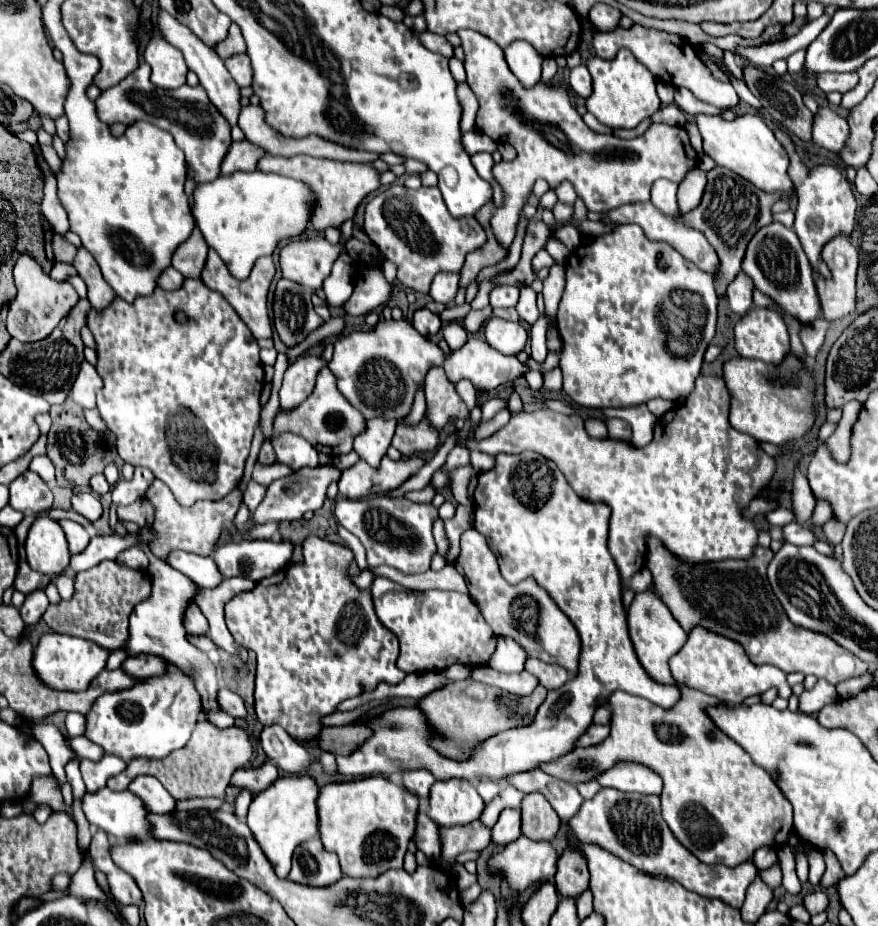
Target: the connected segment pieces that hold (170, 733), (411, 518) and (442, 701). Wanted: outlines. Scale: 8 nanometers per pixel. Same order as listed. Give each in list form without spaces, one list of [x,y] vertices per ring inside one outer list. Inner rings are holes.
[[[180,670],[180,676],[168,676],[166,672],[156,678],[144,680],[144,684],[136,684],[136,688],[124,690],[124,692],[108,692],[108,696],[100,696],[92,710],[86,714],[86,738],[100,744],[106,754],[116,754],[124,762],[130,762],[134,758],[164,758],[170,752],[182,748],[192,734],[192,728],[196,720],[200,718],[200,694],[194,688],[194,680],[190,676],[184,676]]]
[[[370,496],[364,500],[338,500],[334,514],[346,530],[360,538],[370,568],[386,564],[406,574],[430,570],[430,560],[436,552],[432,522],[438,518],[438,510],[434,506],[416,504],[406,498]]]
[[[468,678],[468,680],[448,680],[442,688],[418,700],[416,706],[424,712],[430,730],[436,732],[438,736],[430,740],[432,748],[446,758],[466,760],[480,746],[480,742],[498,734],[500,730],[530,726],[544,698],[546,698],[544,686],[538,686],[528,696],[514,696],[496,686],[488,686]]]

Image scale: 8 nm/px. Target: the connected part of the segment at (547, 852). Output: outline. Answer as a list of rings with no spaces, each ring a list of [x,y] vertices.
[[[520,836],[502,852],[490,858],[490,868],[508,876],[516,890],[528,890],[540,880],[552,880],[556,874],[558,854],[550,842],[536,842]]]

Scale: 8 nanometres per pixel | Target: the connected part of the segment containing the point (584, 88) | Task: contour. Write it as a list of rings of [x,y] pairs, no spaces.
[[[584,64],[572,68],[570,72],[570,78],[568,78],[568,84],[570,88],[578,94],[578,96],[584,96],[588,98],[592,94],[592,76],[588,72],[588,68]]]

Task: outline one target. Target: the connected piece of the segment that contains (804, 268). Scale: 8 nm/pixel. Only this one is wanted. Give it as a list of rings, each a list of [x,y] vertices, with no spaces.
[[[772,222],[770,226],[760,228],[760,232],[754,234],[754,238],[748,244],[742,270],[754,280],[754,286],[760,292],[776,300],[802,324],[810,324],[820,316],[818,294],[816,294],[814,278],[812,278],[812,266],[802,250],[802,244],[796,232],[782,226],[780,222]]]

